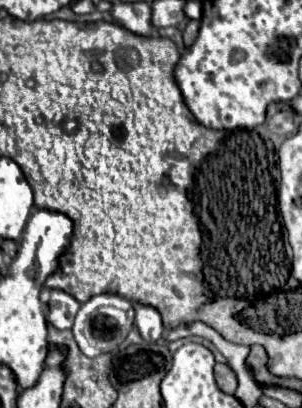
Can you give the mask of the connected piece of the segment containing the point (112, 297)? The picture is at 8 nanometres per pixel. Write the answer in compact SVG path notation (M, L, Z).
M99 294L99 296L93 296L89 302L85 302L85 304L81 306L81 308L85 308L85 310L81 310L81 314L85 314L85 312L93 312L93 310L97 310L97 308L101 308L101 306L123 308L125 312L133 308L133 304L131 304L129 300L125 300L125 298L117 296L117 294Z

